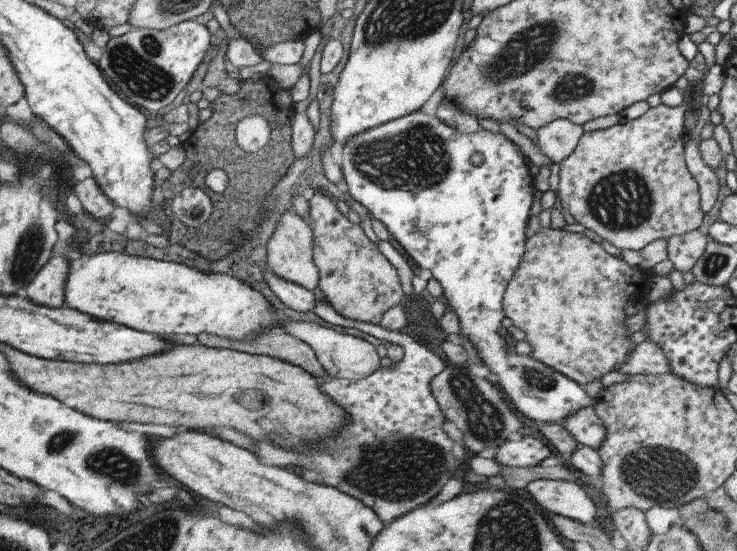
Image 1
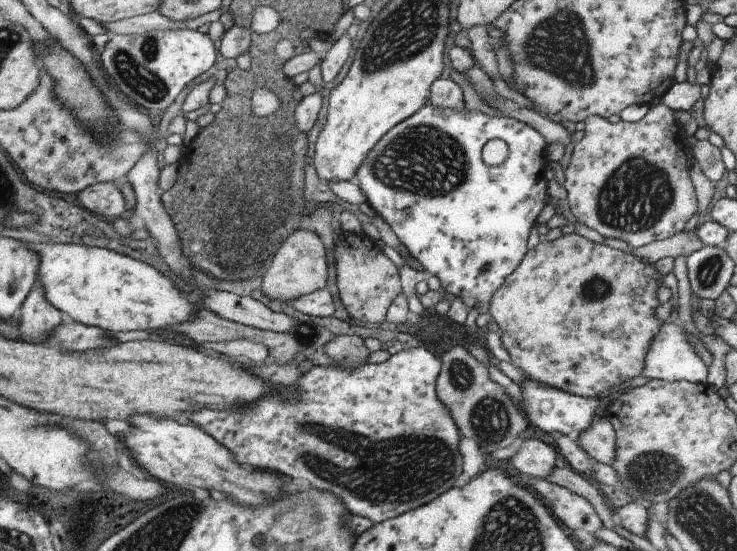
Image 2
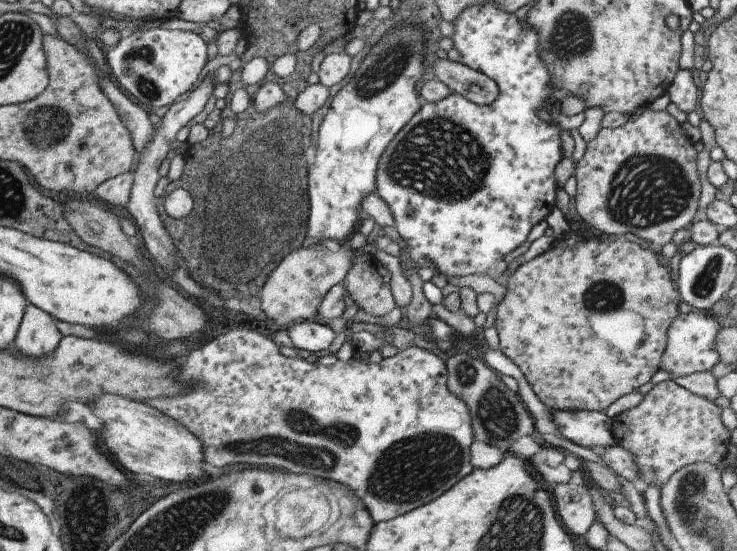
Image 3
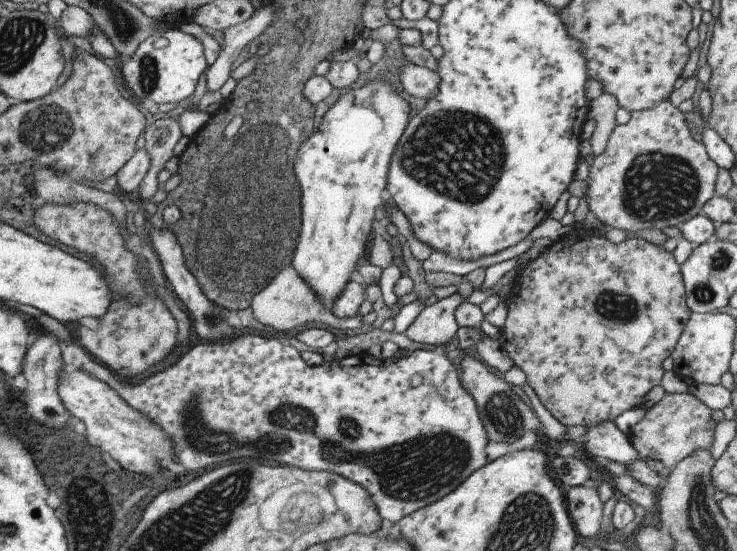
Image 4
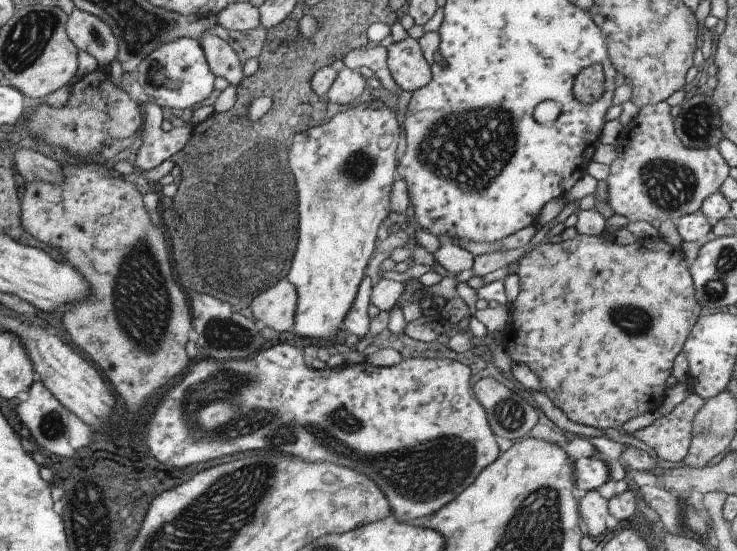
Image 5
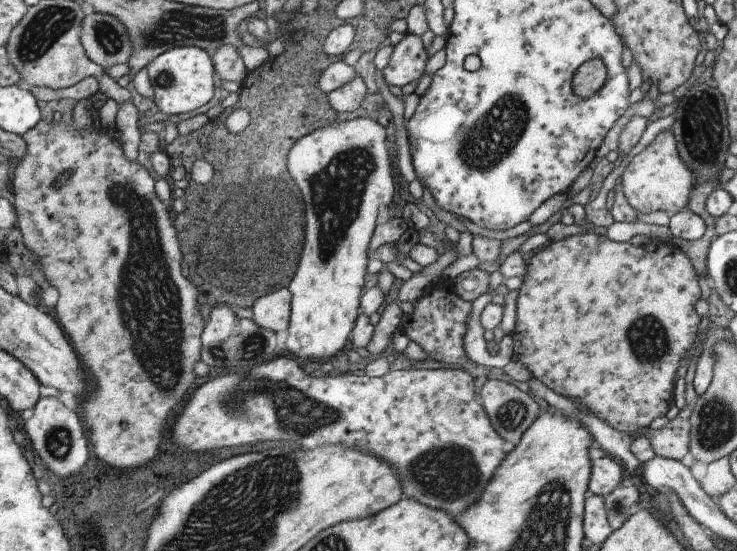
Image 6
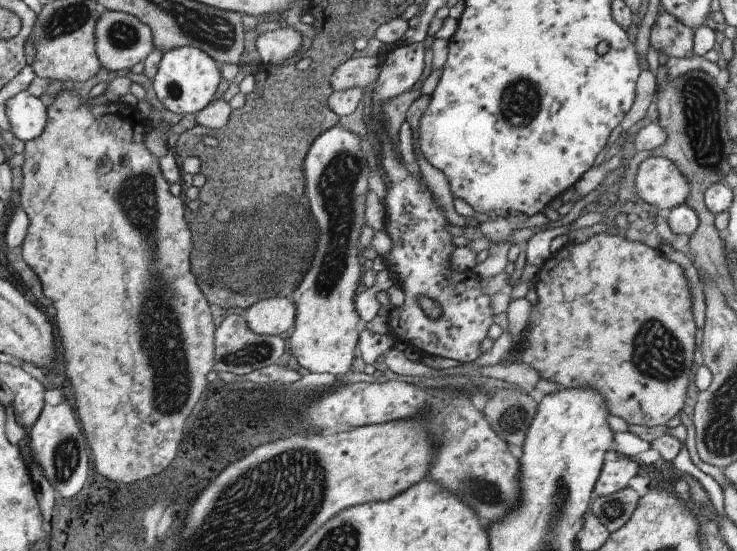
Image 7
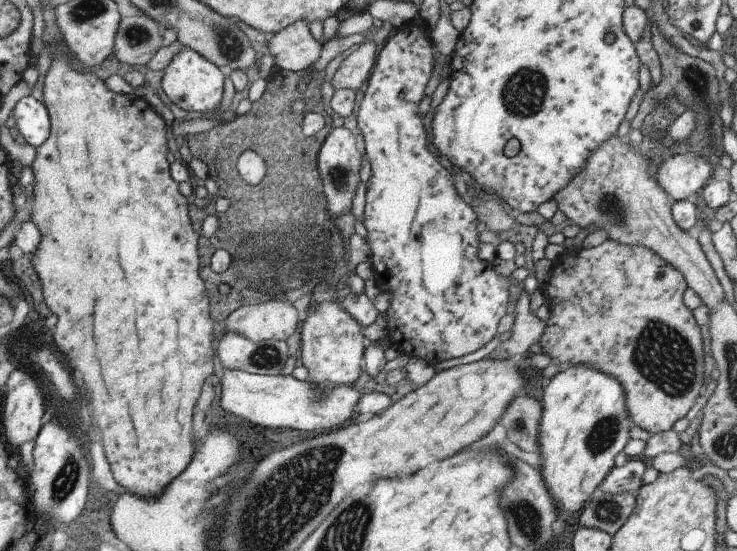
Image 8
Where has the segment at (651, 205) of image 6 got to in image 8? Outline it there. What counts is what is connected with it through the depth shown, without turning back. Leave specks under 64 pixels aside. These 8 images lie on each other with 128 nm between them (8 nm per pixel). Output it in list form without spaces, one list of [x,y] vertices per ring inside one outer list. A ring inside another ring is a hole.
[[[693,153],[673,154],[654,170],[654,181],[672,201],[690,200],[713,178],[713,168]]]

